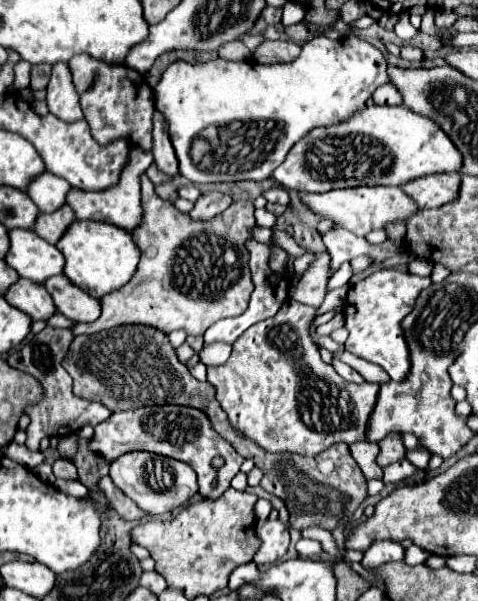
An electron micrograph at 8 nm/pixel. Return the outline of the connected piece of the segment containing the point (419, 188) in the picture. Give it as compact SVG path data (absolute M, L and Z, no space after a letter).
M457 172L433 174L411 180L401 188L419 204L419 208L441 208L457 198L457 192L461 188L461 176Z

